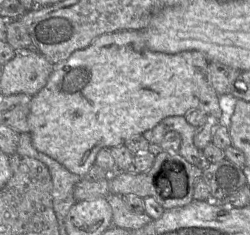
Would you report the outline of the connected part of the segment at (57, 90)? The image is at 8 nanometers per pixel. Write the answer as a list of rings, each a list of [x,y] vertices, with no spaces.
[[[127,30],[101,35],[87,48],[77,50],[67,60],[53,64],[53,71],[46,86],[32,99],[31,109],[28,115],[29,133],[32,138],[32,144],[39,152],[55,159],[69,172],[83,177],[95,164],[97,154],[101,149],[124,145],[132,136],[142,135],[146,131],[153,129],[167,117],[184,116],[191,110],[200,109],[220,120],[223,114],[220,107],[220,95],[216,93],[208,80],[209,62],[206,55],[199,51],[185,51],[178,54],[153,52],[147,46],[145,31],[143,30]]]

